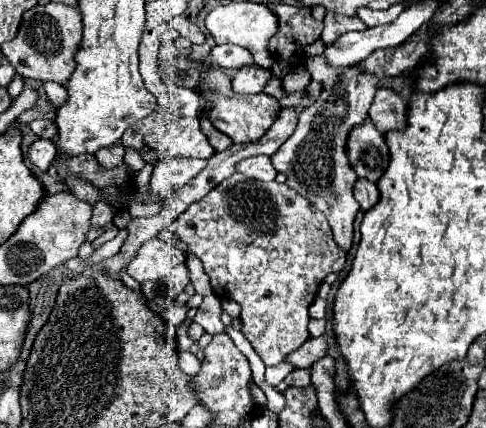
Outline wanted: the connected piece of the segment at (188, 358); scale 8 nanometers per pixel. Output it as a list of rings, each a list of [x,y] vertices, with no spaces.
[[[189,351],[179,353],[178,363],[179,367],[189,376],[196,375],[200,371],[201,362]]]

